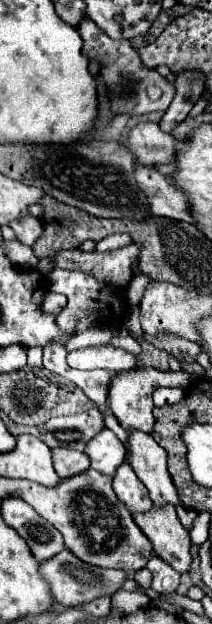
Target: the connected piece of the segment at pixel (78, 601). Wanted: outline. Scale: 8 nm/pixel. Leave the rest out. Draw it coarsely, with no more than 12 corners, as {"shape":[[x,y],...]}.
{"shape":[[69,550],[41,564],[55,600],[81,608],[129,574],[89,566]]}

